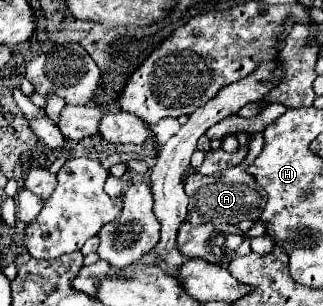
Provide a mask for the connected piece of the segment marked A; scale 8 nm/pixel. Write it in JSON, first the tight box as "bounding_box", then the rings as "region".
{"bounding_box":[185,133,265,225],"region":[[[255,133],[249,141],[249,153],[243,159],[243,163],[211,177],[201,175],[201,173],[189,175],[189,181],[185,183],[185,191],[189,195],[189,221],[193,225],[199,225],[199,223],[239,225],[243,219],[257,221],[261,217],[261,211],[265,205],[265,193],[259,187],[259,183],[253,179],[253,175],[247,175],[247,167],[261,153],[261,147],[263,147],[263,133]]]}

